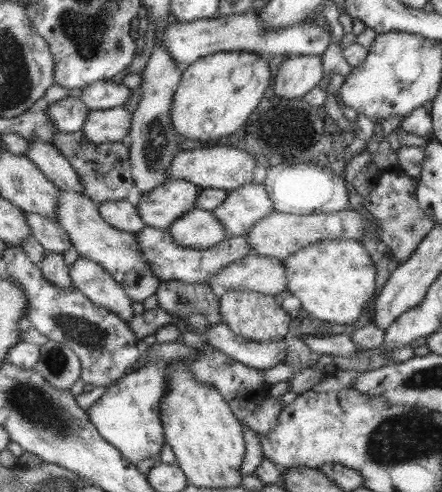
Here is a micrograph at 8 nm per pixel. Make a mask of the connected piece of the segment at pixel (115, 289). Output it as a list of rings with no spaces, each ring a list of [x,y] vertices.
[[[80,257],[69,268],[69,275],[72,287],[85,294],[96,306],[107,307],[125,323],[132,320],[134,301],[102,266]]]

